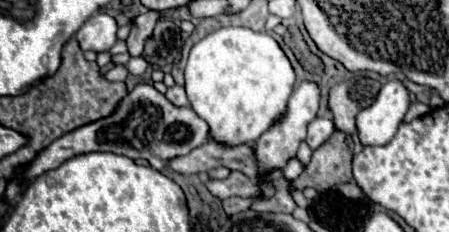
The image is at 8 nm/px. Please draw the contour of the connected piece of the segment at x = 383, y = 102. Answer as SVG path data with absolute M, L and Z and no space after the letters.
M392 79L382 85L376 101L356 117L362 145L386 145L400 127L410 105L408 89Z

